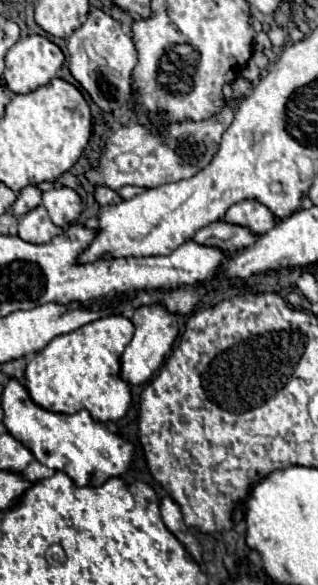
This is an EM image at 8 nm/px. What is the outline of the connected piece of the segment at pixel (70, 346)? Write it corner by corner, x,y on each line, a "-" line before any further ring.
122,315
96,319
72,333
58,335
36,353
24,371
24,385
36,405
54,413
86,409
94,421
118,421
130,407
130,387
118,377
120,355
130,343
134,325

